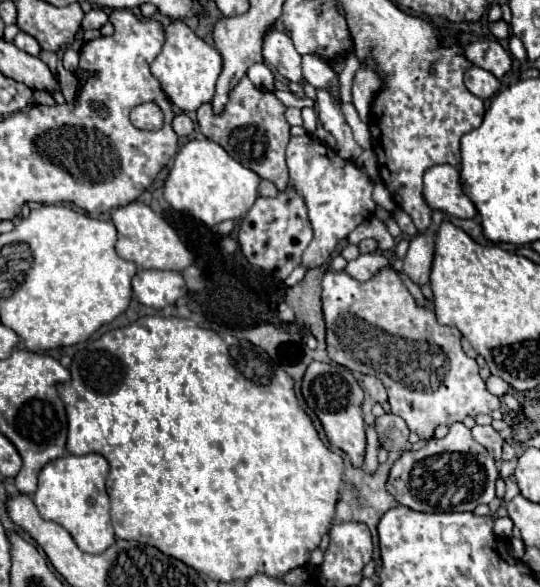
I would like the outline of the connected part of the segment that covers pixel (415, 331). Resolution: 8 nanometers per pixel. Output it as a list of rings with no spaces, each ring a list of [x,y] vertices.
[[[384,266],[382,270],[378,270],[378,274],[374,274],[374,278],[366,280],[366,282],[358,282],[354,278],[350,278],[346,272],[334,272],[334,270],[328,270],[322,278],[322,312],[324,312],[324,322],[326,322],[326,352],[330,356],[330,360],[334,360],[336,364],[348,368],[348,370],[356,370],[360,374],[370,374],[370,376],[376,376],[378,380],[382,380],[382,384],[386,386],[388,390],[388,398],[390,398],[390,406],[392,406],[392,412],[398,414],[400,418],[406,420],[410,432],[416,432],[420,436],[420,440],[432,440],[434,438],[434,430],[436,426],[452,426],[454,422],[462,422],[464,416],[472,416],[476,418],[478,414],[490,414],[492,410],[498,410],[500,408],[500,398],[496,398],[494,394],[488,392],[484,380],[480,378],[478,374],[478,364],[474,358],[468,358],[460,346],[460,338],[462,334],[458,332],[458,328],[452,328],[452,326],[442,326],[438,324],[436,316],[434,316],[434,308],[432,308],[432,300],[428,300],[428,308],[420,308],[412,294],[408,292],[408,288],[404,286],[402,278],[398,276],[398,272],[390,266]]]

